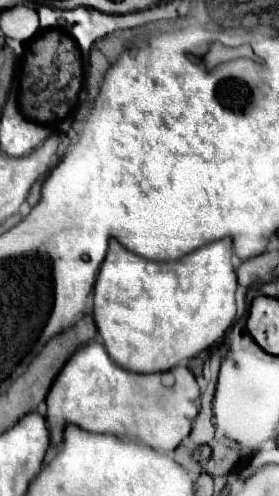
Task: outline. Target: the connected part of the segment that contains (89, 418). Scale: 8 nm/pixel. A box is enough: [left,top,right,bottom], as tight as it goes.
[47,341,199,451]

